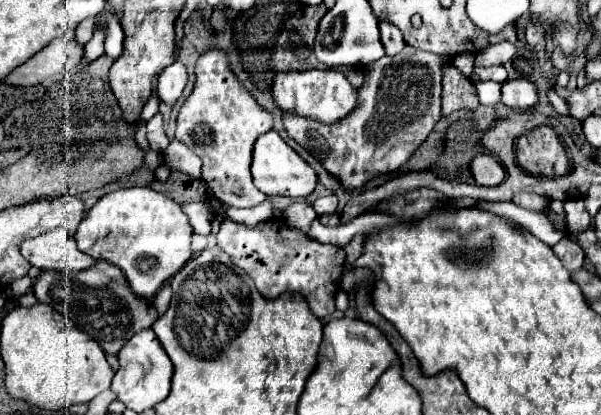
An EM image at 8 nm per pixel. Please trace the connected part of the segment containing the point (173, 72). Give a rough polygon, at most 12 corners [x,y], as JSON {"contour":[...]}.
{"contour":[[175,62],[157,80],[161,102],[175,104],[187,84],[187,70]]}

